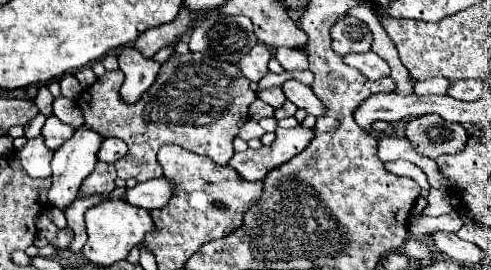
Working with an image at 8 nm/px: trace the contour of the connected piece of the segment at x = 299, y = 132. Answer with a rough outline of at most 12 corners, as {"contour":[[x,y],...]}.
{"contour":[[276,128],[272,146],[236,152],[228,162],[248,182],[300,154],[312,130]]}

